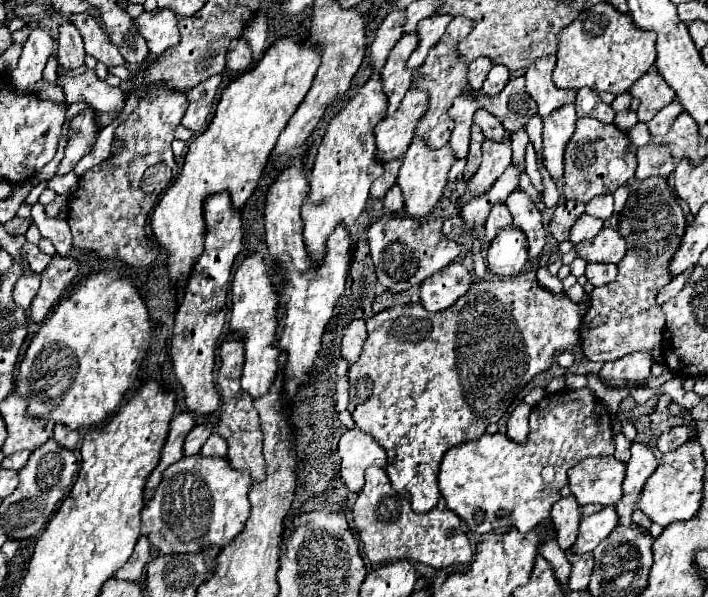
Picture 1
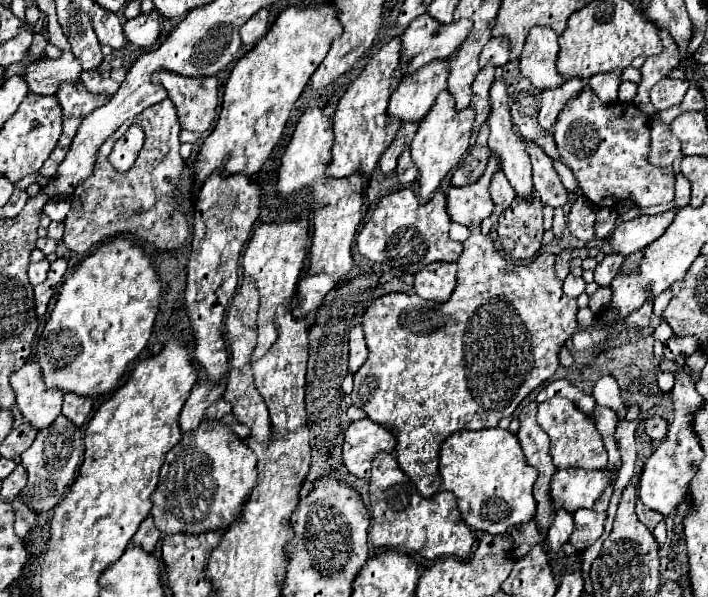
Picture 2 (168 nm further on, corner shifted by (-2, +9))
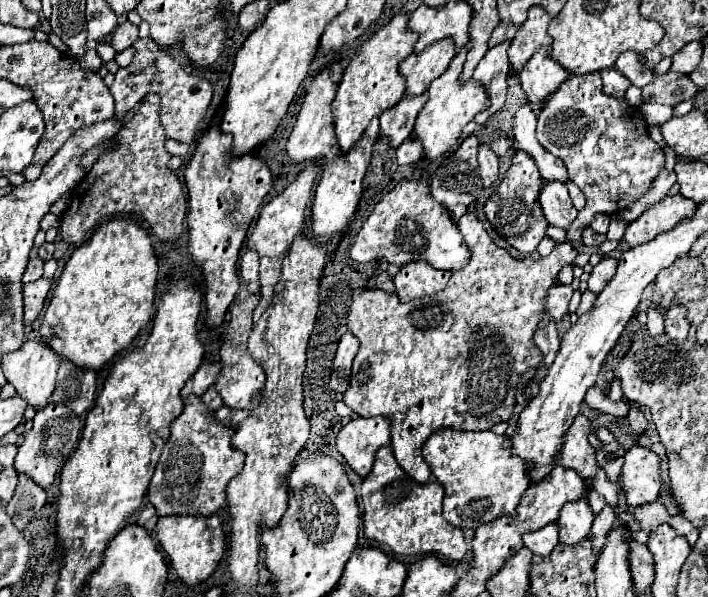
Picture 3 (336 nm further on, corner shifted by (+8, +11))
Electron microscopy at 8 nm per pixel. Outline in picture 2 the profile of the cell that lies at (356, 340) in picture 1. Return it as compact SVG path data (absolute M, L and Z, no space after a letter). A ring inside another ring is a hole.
M356 324L350 330L350 372L356 372L366 362L366 356L368 356L368 350L366 350L364 332L362 332L362 326Z

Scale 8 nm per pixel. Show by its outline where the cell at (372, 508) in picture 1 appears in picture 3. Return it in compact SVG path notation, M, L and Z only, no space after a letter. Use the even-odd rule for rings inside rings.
M390 446L376 452L372 472L362 484L362 520L364 534L378 544L390 546L396 554L434 554L460 562L466 554L466 542L460 528L442 516L444 488L438 480L418 484L396 462Z

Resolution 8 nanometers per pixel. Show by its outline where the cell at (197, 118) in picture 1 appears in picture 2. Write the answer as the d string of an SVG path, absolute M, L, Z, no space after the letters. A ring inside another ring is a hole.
M160 72L154 74L154 82L166 86L168 98L176 104L184 130L206 132L210 128L218 106L218 80L214 76L186 78L170 72Z

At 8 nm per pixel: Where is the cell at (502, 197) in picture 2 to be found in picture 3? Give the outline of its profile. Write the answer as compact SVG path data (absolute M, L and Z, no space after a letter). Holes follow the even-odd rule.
M488 144L478 146L478 164L480 164L480 176L484 180L484 188L494 188L498 182L498 156Z

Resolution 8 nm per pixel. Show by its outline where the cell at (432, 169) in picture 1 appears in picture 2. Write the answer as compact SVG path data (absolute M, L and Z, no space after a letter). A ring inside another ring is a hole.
M446 90L436 98L434 106L422 118L418 132L410 144L410 156L414 166L418 168L418 196L422 202L426 202L432 192L440 186L442 178L464 158L470 142L470 132L472 132L472 122L474 122L474 110L466 108L462 112L454 110L454 98Z

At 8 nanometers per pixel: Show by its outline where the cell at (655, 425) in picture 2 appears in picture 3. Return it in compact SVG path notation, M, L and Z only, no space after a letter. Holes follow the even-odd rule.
M632 404L630 406L630 412L628 412L628 422L630 422L630 428L634 430L634 432L644 432L646 428L648 428L648 422L646 422L646 416L644 416L644 412L636 406L636 404Z

